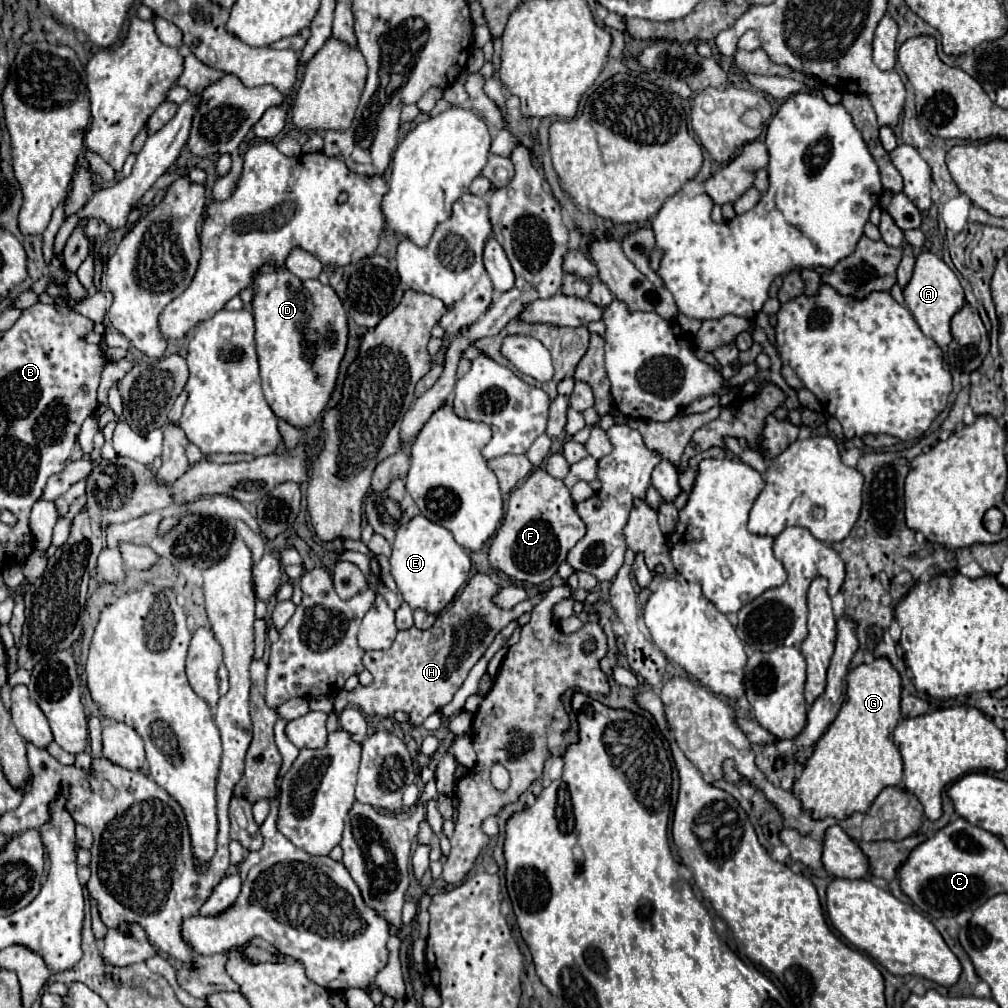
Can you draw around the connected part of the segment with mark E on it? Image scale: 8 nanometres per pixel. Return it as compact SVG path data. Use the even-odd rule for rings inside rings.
M415 516L407 526L397 530L391 554L391 576L397 582L399 594L413 610L421 608L427 614L439 614L467 582L469 568L469 552L455 542L447 528L425 516Z

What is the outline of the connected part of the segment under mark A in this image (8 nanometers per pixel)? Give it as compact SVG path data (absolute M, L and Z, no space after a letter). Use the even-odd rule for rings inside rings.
M921 252L915 262L913 278L905 286L903 296L905 296L907 308L911 310L915 322L919 324L921 332L927 338L935 340L935 344L941 348L949 346L949 342L951 342L949 322L951 322L953 314L957 314L965 306L965 290L957 278L957 274L939 256L935 256L931 252Z

